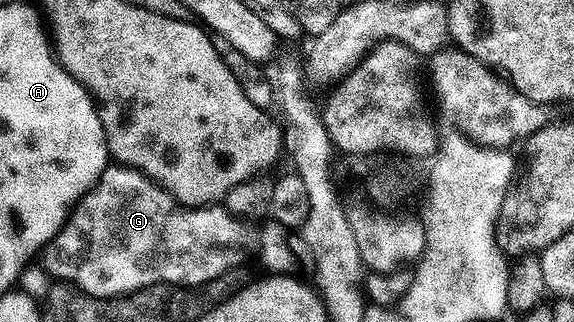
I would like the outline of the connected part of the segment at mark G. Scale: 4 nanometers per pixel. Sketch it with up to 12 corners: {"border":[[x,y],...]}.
{"border":[[108,164],[46,262],[94,297],[202,287],[240,218]]}

